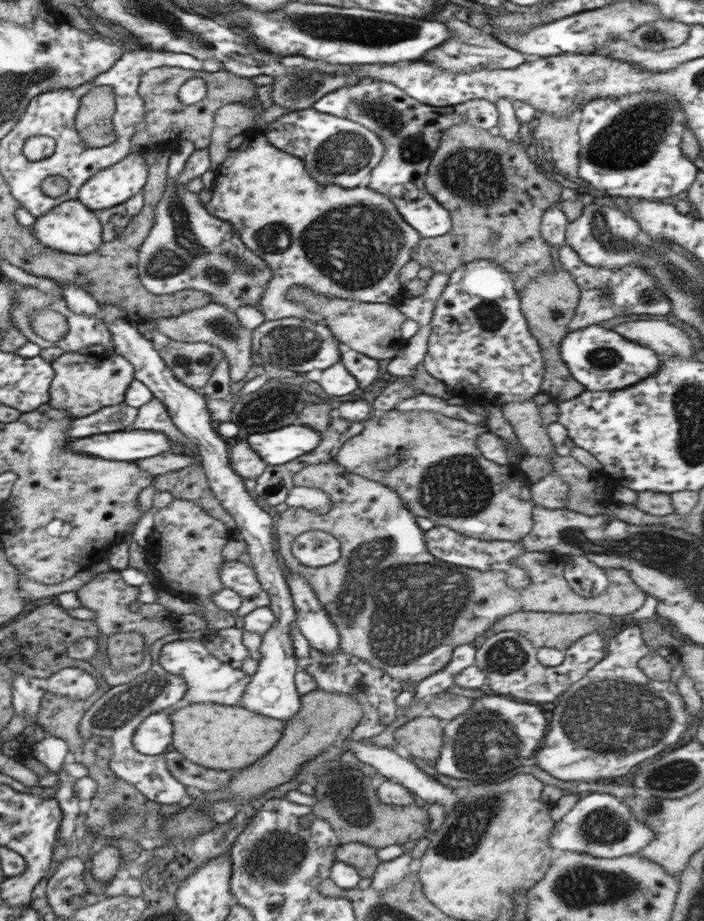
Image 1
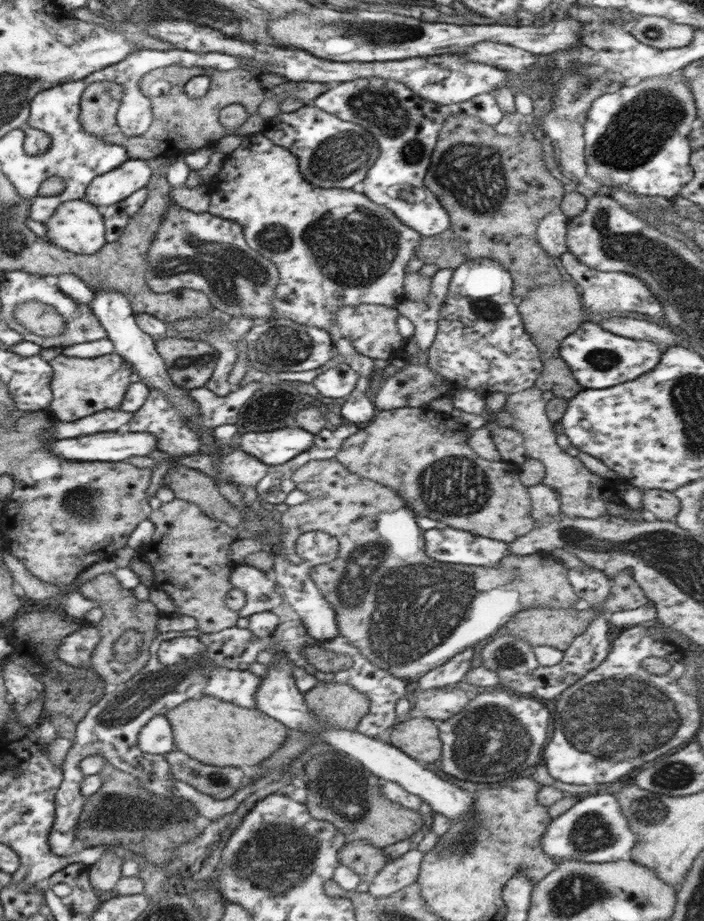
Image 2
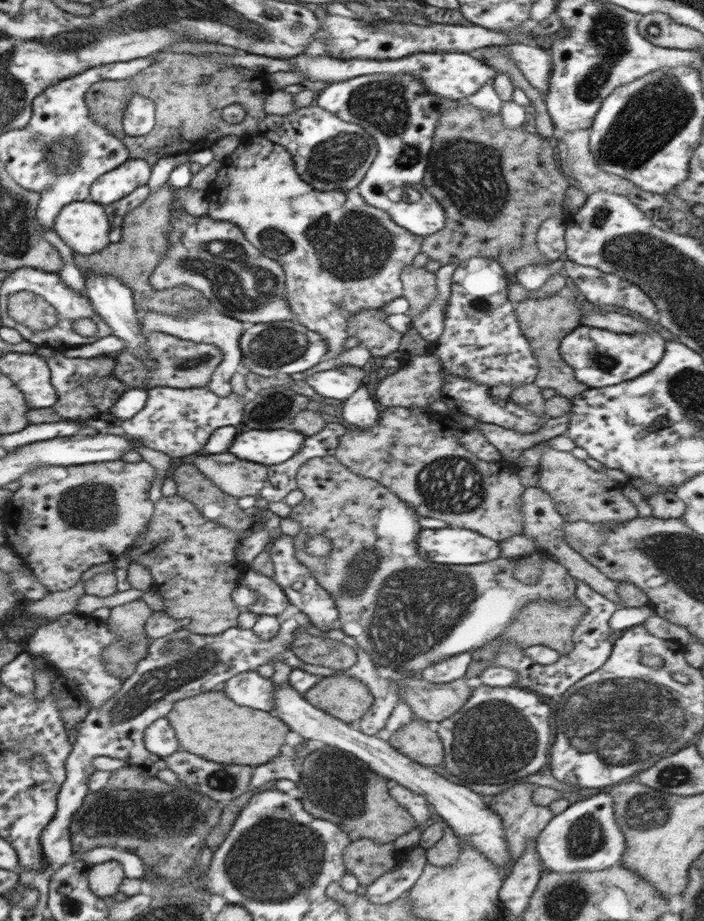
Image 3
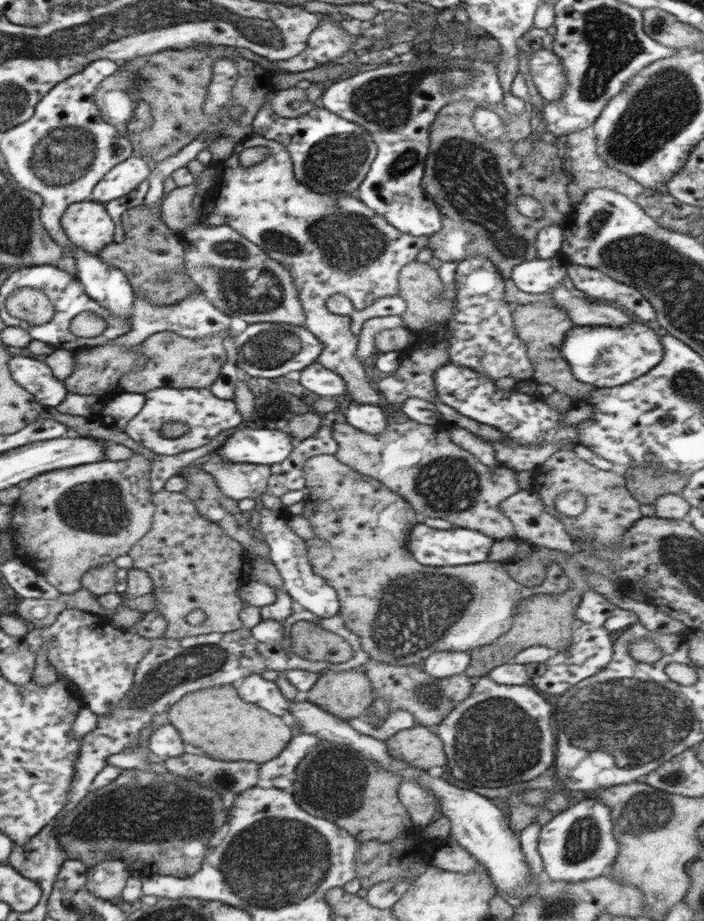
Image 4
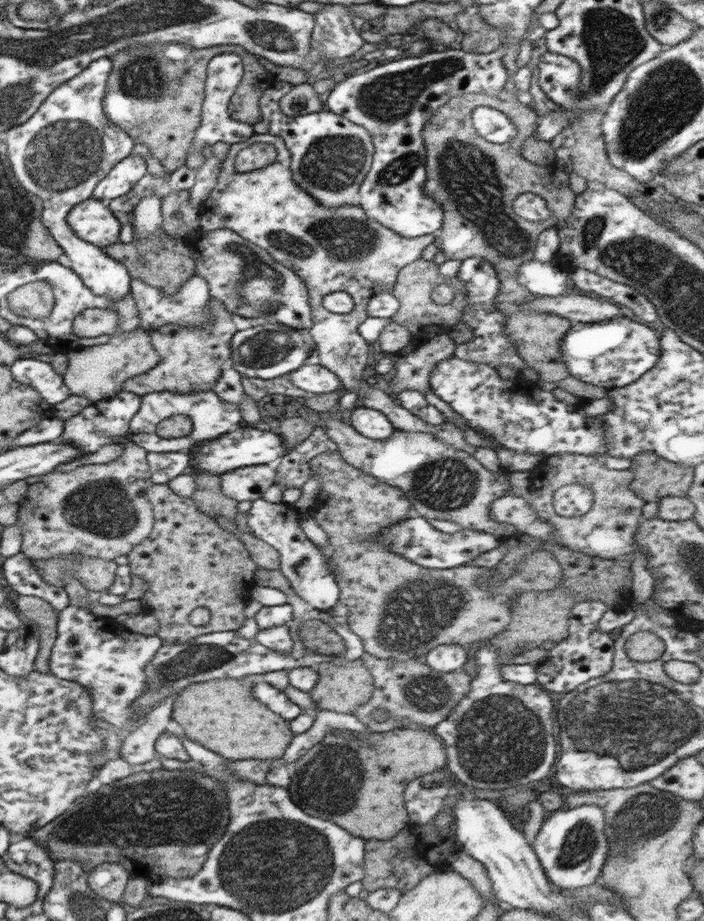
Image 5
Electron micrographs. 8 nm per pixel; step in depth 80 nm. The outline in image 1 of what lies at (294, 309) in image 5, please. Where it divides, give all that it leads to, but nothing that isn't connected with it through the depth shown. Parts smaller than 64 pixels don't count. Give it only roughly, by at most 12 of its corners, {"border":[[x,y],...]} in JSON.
{"border":[[193,149],[167,177],[136,276],[155,296],[210,294],[257,307],[272,270],[187,182]]}

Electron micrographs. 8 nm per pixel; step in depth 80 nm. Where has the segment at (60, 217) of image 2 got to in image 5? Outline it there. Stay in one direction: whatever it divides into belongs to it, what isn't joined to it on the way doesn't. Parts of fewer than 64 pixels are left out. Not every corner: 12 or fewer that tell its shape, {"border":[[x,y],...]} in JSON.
{"border":[[104,201],[74,204],[66,223],[77,238],[104,248],[119,221]]}

